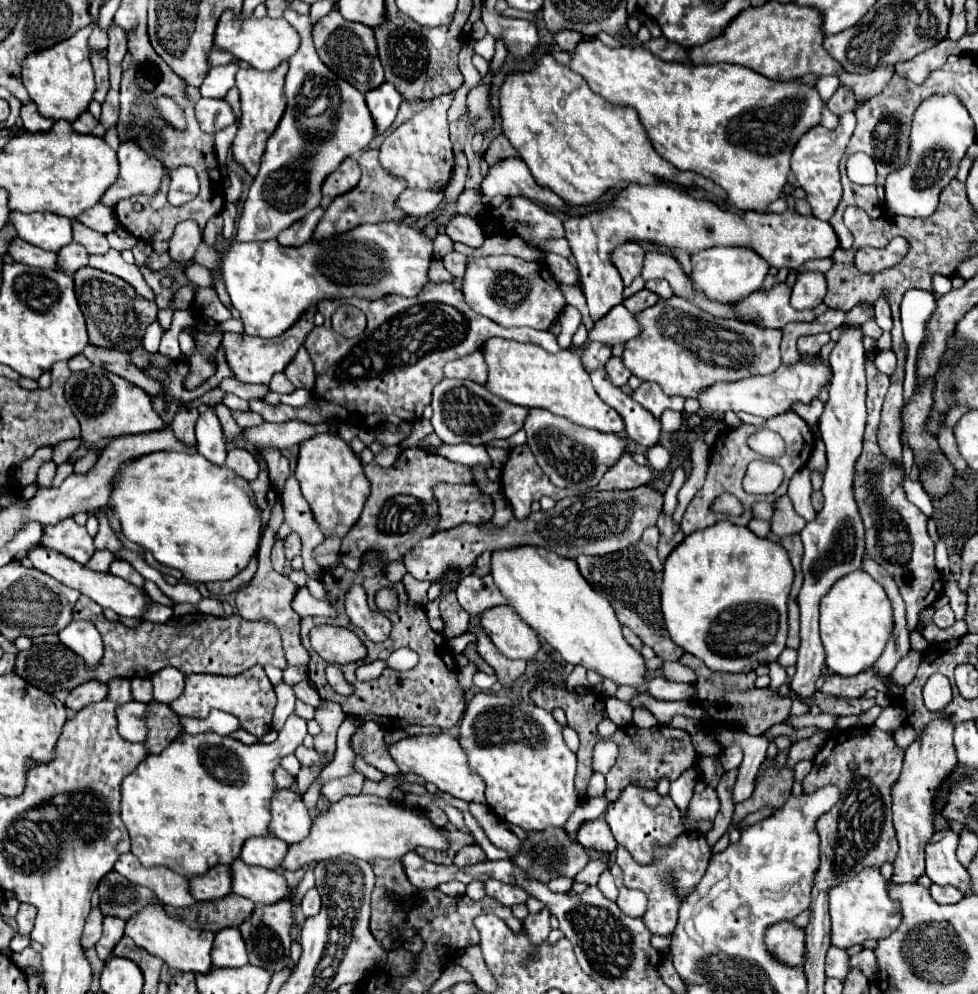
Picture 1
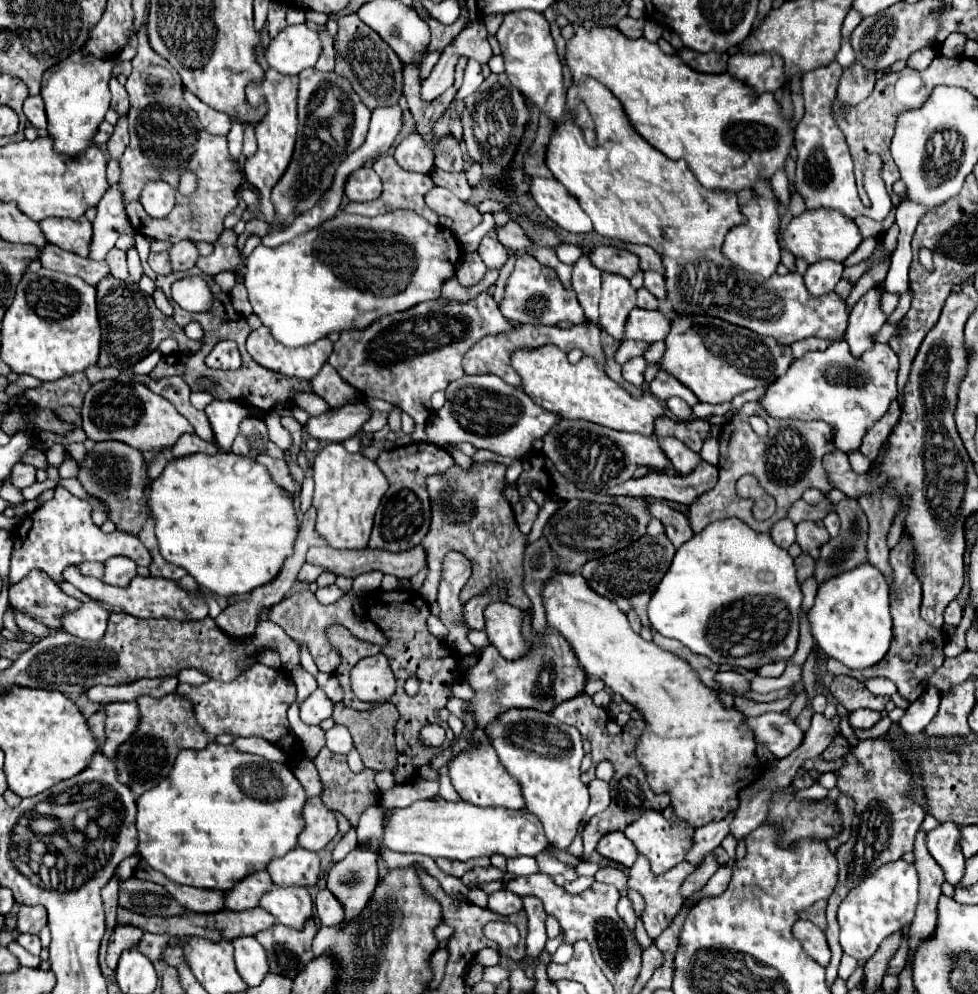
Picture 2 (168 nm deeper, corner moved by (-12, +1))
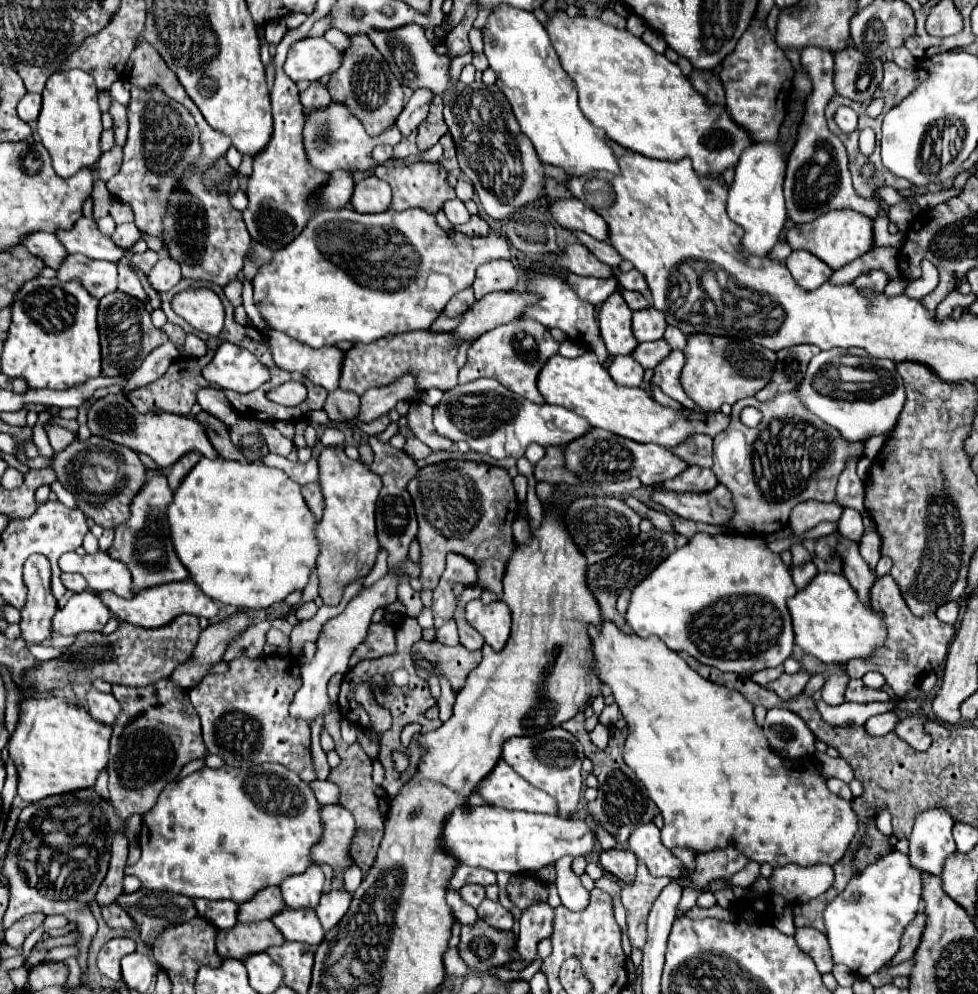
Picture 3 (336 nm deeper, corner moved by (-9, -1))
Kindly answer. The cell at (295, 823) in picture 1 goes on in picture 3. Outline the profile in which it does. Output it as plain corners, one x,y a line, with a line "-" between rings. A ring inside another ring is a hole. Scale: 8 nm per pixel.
339,804
321,806
319,812
323,820
323,834
321,834
321,840
313,844
311,858
317,864
329,864
335,870
343,870
349,864
347,850
355,834
355,820

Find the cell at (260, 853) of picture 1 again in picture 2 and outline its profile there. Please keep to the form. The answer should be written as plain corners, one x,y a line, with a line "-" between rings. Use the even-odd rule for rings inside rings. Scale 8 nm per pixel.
294,848
284,858
276,858
268,864
268,874
278,886
316,886
320,878
320,858
316,852

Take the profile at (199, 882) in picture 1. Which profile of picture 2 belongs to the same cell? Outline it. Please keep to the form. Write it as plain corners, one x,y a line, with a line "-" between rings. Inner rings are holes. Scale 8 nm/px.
256,872
248,878
244,878
242,882
238,882
234,886
234,890
226,892
226,908
234,910
234,912
242,912
242,910
250,910
256,908
260,898
272,890
274,882
270,878
268,872

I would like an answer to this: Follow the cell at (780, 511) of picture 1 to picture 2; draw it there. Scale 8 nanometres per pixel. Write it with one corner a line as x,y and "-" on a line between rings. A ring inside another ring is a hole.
800,522
796,526
796,542
814,560
820,558
820,548
828,540
830,540
830,534
826,532
822,522

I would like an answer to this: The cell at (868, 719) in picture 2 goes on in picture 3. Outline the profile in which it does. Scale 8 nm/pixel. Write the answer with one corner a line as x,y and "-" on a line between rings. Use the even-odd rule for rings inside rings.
885,712
885,714
877,714
873,718
869,718
865,722
865,730
871,734
871,736
883,736
887,732
891,732
897,724
897,716
893,712

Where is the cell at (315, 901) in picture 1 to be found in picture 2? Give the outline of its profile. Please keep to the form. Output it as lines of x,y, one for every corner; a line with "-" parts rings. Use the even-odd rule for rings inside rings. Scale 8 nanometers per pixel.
328,888
318,892
314,904
316,916
322,926
338,926
344,920
344,906
336,900
336,896

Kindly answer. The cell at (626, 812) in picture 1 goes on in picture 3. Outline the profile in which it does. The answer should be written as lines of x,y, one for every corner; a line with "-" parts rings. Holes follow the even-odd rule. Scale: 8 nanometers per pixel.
649,822
641,828
635,828
633,834
627,840
629,850
647,864
649,872
653,876
677,876
681,872
681,862
675,858
675,854
663,846
661,842
661,830

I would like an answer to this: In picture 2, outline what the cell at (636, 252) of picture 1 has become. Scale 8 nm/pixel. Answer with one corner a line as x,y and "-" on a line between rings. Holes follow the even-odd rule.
596,246
588,254
590,262
610,274
620,274
624,278
632,278
634,272
638,270
638,258
626,250
618,250
614,246

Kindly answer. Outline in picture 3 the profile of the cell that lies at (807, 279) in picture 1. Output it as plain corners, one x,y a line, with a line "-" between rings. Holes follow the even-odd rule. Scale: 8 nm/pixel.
793,250
785,264
795,282
809,292
825,284
833,274
833,270
823,260
809,254
807,250

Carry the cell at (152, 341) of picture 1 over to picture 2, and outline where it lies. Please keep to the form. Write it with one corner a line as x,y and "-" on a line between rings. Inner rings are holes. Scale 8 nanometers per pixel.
156,350
156,352
152,352
148,358
144,358
142,362
138,362
138,364
134,364
134,376
144,376
144,374
150,374
152,370
154,370
154,366
158,364
158,360
160,360
162,356
160,356
160,352

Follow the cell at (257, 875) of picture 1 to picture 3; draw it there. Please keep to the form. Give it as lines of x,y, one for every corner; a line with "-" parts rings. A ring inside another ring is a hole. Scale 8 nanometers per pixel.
285,908
275,914
271,922
279,928
285,940
307,942
311,946
317,946
321,942
321,936
325,936
313,908

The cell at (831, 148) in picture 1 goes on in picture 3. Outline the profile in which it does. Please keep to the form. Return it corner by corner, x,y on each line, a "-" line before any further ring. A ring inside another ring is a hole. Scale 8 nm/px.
805,48
801,52
801,64
811,80
811,92
805,104
805,116
799,126
797,144
789,156
787,174
785,174
785,202
787,202
787,214
793,222
813,222
817,216
837,210
837,208
851,208
857,210
869,218
877,216
877,204
861,200
853,186
851,186
851,174
849,174
849,162
845,146
833,132
829,132
825,122
825,104
829,102
829,96
835,94
833,88
833,54
821,48

